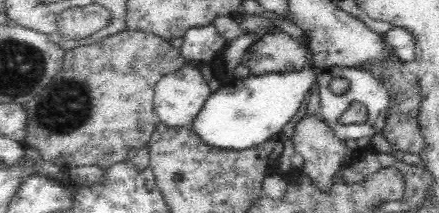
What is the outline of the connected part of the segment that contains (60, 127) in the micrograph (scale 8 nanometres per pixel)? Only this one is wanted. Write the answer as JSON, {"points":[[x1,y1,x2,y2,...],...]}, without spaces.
{"points":[[122,31,116,35,103,38,92,44,85,44,84,47,71,48,71,50,64,50,64,64,61,69,57,71,53,80,41,89,41,92,34,96,31,101,26,102,23,107,26,112,26,137,23,140,23,145,39,150,42,158,47,162,53,162,58,166,69,166,69,168,94,165,101,169,107,169,111,165,119,164,121,161,127,161,127,152,131,148,140,149,147,145,151,134,156,130,159,120,154,107,154,88,157,81,166,74,175,72,185,65,185,59,181,56,180,49,173,47,169,41,161,39,159,36,154,36,150,33,143,33,140,31]]}

